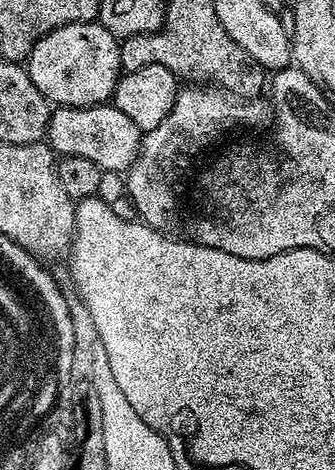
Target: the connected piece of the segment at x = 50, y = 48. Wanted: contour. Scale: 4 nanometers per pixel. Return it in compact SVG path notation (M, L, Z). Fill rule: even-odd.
M92 20L59 26L43 38L39 38L39 42L35 42L35 46L29 51L27 67L31 82L39 86L39 94L43 94L50 105L62 108L90 108L96 104L106 103L112 97L117 81L123 75L118 37L111 35L100 22Z

